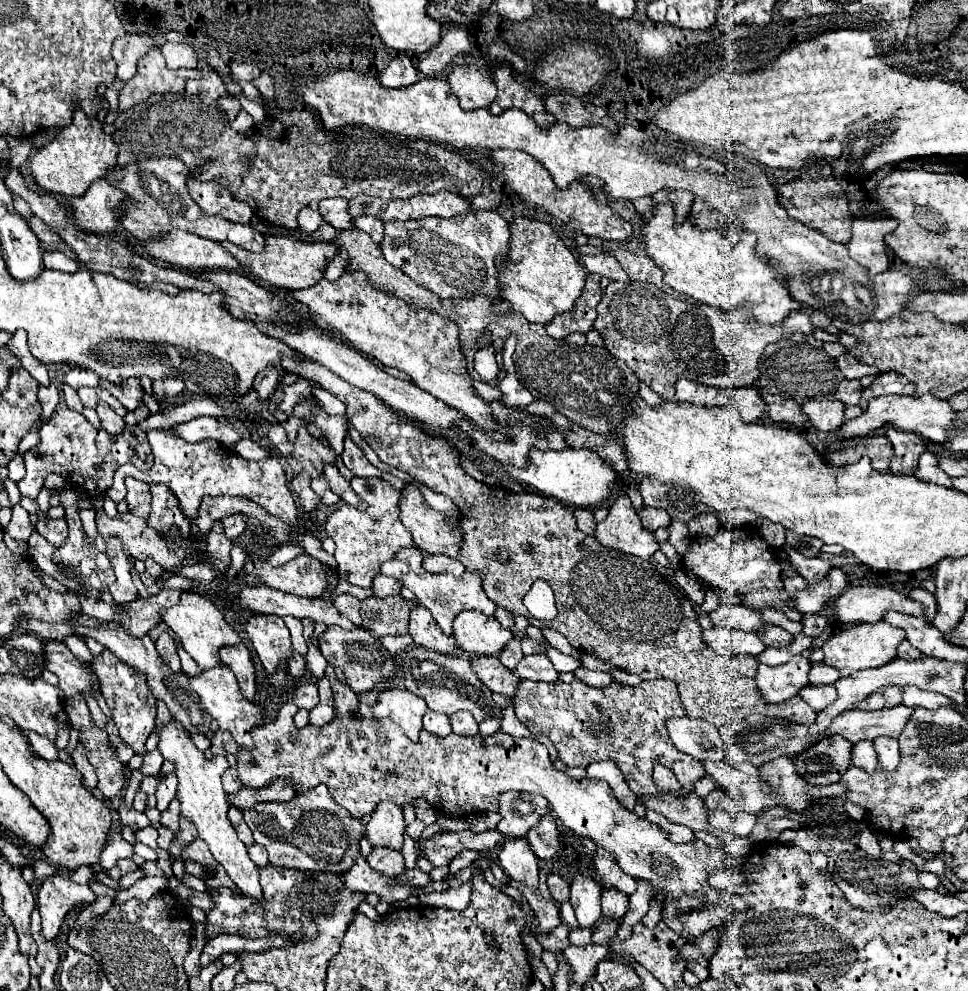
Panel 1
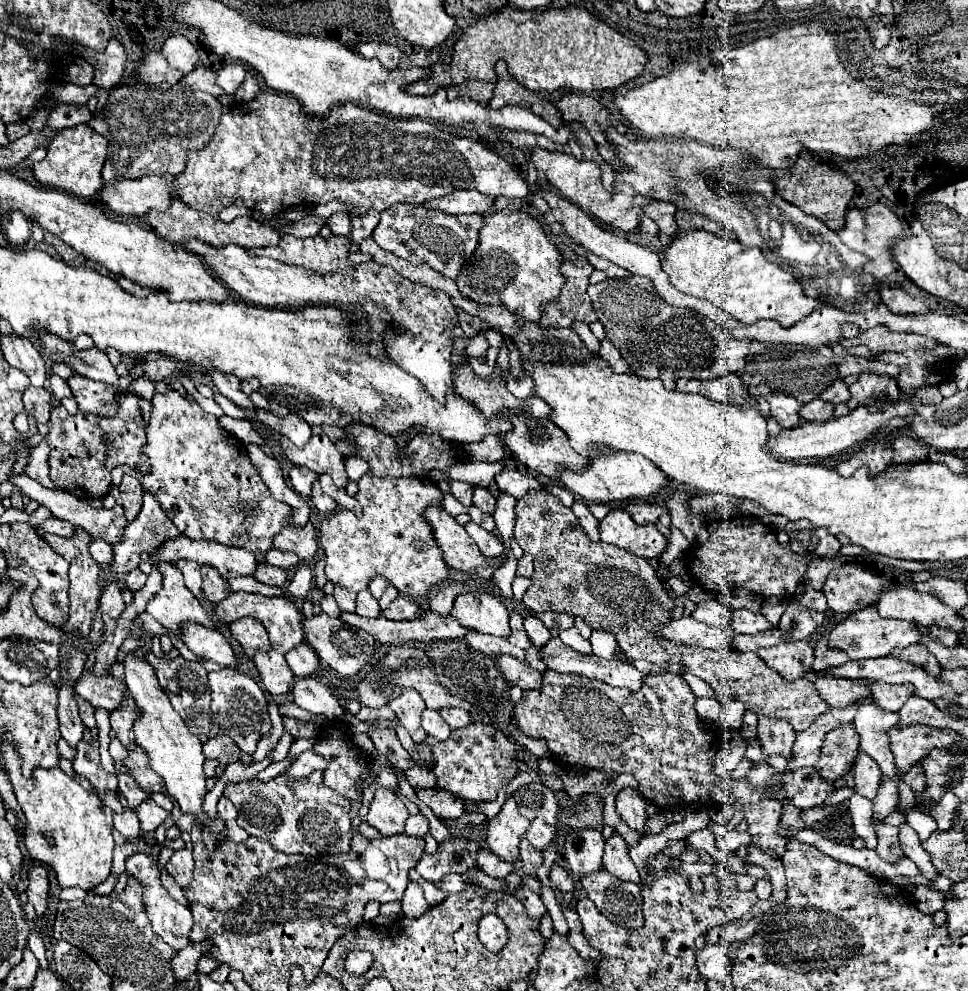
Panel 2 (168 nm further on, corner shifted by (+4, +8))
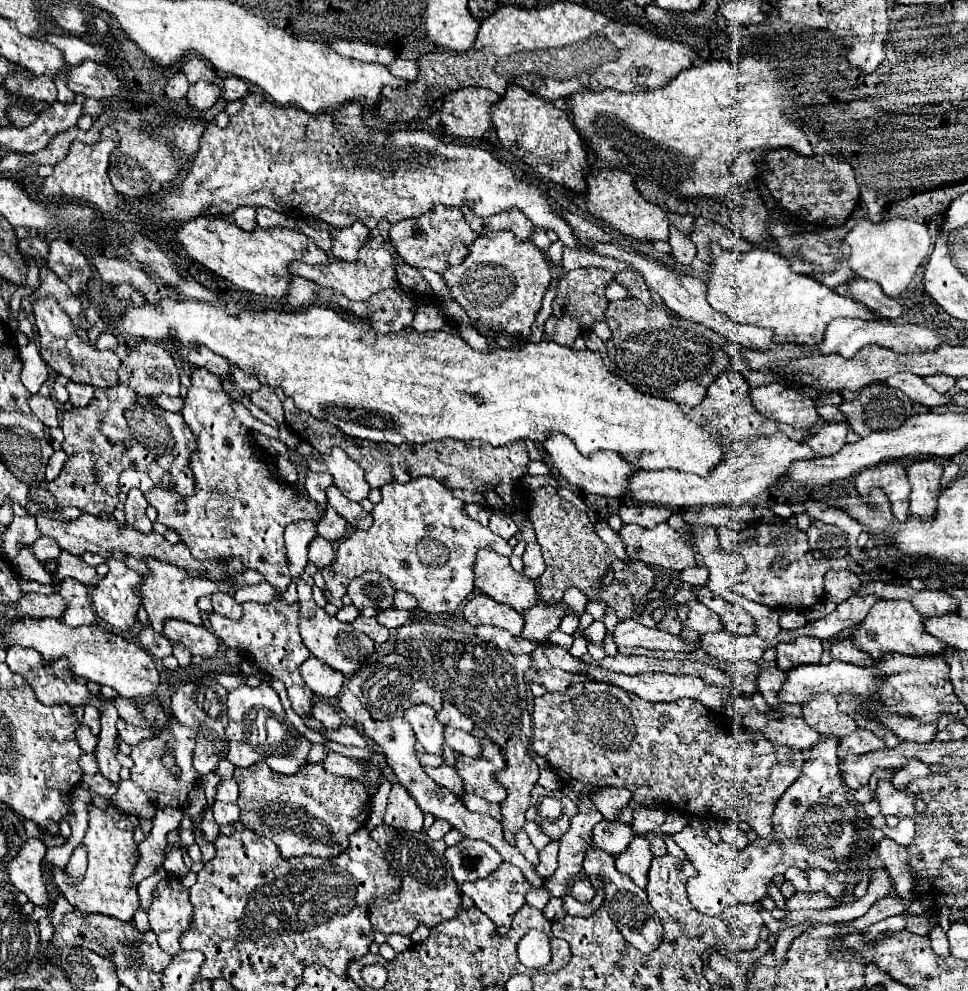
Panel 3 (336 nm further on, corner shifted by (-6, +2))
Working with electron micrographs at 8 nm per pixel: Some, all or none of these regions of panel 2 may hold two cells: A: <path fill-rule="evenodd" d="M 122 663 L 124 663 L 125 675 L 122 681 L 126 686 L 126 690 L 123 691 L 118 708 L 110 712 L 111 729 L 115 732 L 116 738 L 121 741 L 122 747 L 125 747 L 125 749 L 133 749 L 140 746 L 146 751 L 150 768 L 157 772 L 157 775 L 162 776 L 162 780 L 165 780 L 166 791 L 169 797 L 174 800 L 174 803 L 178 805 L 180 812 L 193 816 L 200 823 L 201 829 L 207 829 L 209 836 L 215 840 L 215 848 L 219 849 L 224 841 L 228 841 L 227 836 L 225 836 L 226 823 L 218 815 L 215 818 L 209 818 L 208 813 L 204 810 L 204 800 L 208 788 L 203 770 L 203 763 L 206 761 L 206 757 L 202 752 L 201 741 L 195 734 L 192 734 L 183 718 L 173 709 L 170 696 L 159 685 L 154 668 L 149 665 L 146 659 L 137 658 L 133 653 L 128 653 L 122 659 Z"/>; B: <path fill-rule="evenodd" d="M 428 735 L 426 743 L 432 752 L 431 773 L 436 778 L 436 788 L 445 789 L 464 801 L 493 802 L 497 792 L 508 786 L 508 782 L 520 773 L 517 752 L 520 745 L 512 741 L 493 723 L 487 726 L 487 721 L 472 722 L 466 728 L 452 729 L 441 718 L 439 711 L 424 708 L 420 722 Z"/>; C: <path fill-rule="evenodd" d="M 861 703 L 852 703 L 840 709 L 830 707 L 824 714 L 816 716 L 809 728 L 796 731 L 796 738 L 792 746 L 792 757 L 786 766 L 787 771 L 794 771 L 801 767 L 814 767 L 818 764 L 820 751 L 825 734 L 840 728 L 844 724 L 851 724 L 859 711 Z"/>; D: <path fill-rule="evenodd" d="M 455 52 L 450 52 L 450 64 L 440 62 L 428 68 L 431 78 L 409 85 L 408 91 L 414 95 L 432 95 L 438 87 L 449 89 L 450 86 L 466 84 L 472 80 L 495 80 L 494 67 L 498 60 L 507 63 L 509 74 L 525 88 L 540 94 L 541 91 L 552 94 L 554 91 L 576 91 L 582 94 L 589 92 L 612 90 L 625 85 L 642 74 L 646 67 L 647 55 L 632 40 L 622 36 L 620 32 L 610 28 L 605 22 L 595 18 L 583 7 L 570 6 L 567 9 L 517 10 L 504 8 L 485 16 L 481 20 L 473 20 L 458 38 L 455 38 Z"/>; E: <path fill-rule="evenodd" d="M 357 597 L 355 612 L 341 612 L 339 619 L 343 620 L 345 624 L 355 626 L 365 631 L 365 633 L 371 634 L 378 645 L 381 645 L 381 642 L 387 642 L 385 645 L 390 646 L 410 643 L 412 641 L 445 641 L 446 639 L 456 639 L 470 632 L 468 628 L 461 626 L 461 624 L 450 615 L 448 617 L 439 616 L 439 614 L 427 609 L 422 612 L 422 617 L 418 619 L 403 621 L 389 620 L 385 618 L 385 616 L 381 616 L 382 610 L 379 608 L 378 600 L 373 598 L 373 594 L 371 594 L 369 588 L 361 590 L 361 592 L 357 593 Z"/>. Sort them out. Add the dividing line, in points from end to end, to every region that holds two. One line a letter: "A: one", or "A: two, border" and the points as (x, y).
A: two, border (126, 688), (141, 711), (141, 714), (132, 725), (135, 741), (139, 745)
B: two, border (452, 729), (445, 739), (436, 739), (431, 735), (428, 736)
C: one
D: one
E: two, border (353, 613), (366, 617), (380, 615)

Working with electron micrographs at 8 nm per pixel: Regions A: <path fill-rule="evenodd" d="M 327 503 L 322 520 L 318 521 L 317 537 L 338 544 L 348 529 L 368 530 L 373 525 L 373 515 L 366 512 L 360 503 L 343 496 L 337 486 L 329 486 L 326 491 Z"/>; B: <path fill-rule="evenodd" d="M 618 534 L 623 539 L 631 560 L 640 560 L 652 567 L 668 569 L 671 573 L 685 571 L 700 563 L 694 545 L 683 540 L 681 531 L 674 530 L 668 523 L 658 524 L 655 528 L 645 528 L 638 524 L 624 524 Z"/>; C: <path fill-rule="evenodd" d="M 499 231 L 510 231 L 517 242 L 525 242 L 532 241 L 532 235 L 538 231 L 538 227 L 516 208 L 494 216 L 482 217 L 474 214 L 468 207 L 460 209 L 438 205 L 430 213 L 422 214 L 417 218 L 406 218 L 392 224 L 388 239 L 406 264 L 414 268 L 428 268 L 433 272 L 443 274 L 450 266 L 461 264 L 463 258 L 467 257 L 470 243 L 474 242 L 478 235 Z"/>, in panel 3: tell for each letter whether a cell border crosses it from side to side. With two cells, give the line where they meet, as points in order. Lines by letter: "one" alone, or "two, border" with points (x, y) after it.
A: two, border (327, 506), (338, 513), (349, 527)
B: one
C: two, border (460, 209), (466, 223), (478, 234)

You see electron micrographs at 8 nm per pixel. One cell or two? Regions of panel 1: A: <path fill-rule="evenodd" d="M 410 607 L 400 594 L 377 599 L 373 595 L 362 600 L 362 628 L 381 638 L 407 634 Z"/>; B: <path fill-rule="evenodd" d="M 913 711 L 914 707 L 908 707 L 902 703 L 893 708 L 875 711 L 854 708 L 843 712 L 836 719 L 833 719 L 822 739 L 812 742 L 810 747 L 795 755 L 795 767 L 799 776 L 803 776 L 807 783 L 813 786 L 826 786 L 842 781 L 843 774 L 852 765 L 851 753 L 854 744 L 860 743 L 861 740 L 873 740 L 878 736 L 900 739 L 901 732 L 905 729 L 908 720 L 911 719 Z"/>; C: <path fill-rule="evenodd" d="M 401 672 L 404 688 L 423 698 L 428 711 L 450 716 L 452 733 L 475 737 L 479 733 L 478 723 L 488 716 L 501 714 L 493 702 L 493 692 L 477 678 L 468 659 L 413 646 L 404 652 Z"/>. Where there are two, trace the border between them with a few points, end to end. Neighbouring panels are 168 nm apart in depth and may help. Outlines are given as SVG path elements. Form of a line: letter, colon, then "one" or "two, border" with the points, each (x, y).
A: one
B: two, border (824, 737), (838, 734), (852, 745)
C: two, border (450, 717), (455, 712), (465, 709), (477, 723)

